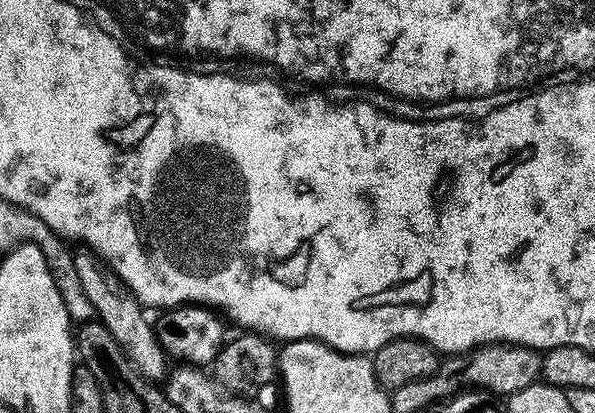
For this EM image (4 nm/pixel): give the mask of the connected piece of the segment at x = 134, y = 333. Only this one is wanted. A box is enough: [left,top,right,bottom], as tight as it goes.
[73,250,167,380]

